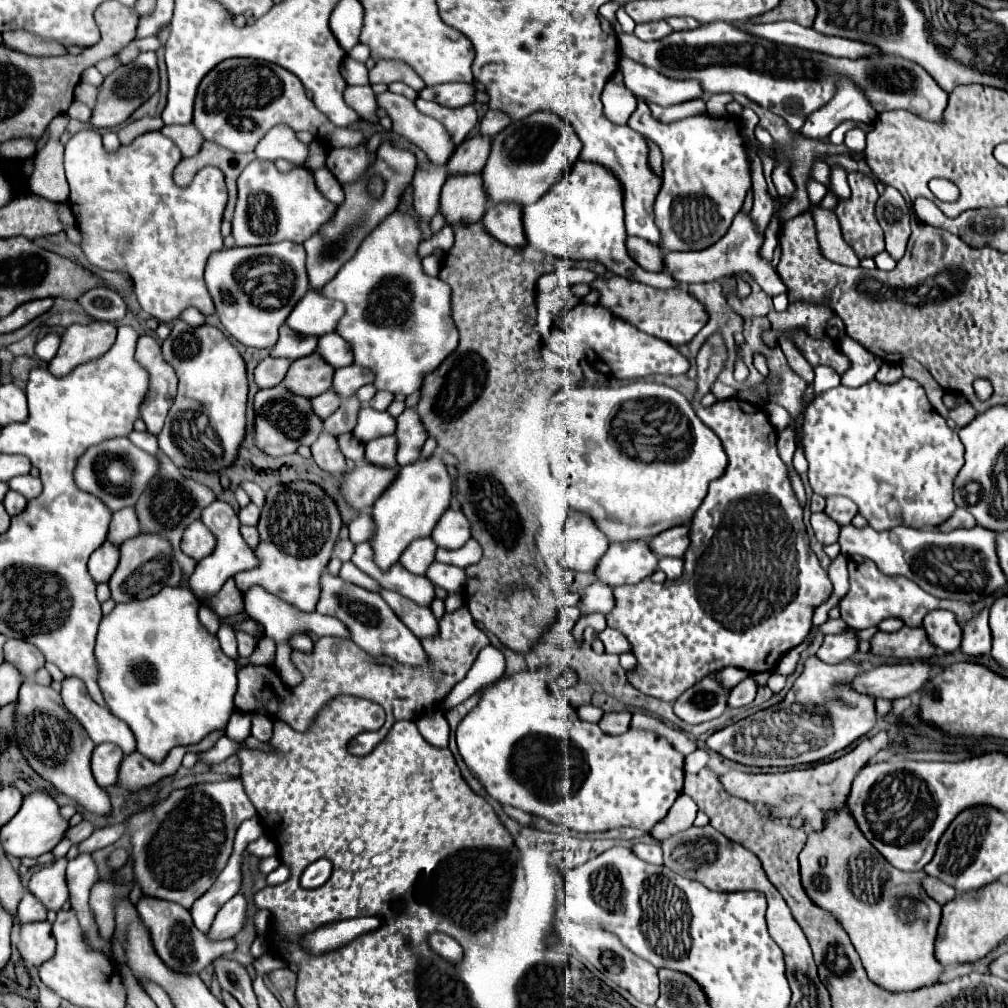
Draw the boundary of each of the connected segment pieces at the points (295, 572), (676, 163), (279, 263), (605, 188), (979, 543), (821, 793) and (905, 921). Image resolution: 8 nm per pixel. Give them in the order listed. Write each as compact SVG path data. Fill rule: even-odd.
M308 481L274 485L266 493L266 503L258 523L260 543L254 553L260 565L234 577L238 591L246 593L250 587L260 585L302 611L316 611L320 575L332 557L332 547L338 539L340 527L342 519L334 501L318 485Z
M638 101L638 109L632 113L628 125L640 135L654 141L664 153L664 183L656 197L656 225L664 233L664 251L698 251L720 241L730 225L734 215L742 209L742 203L752 187L750 181L750 161L744 149L744 135L738 125L738 117L720 117L714 119L708 113L684 117L674 123L660 123L652 117L646 103Z
M280 241L260 247L222 249L208 259L206 285L218 317L232 337L248 347L272 349L278 341L280 325L310 287L304 245Z
M576 161L574 169L564 179L560 179L540 201L524 207L524 231L528 243L544 253L566 259L600 261L612 273L650 285L654 289L678 287L678 281L674 281L668 273L648 273L640 269L628 255L624 189L620 179L604 165L592 161Z
M852 523L840 529L840 549L842 555L862 555L872 559L882 573L904 575L918 583L924 591L940 599L964 599L978 601L982 595L988 595L1006 583L1004 573L1000 573L996 561L996 533L980 525L972 529L956 529L950 533L938 533L934 529L912 529L912 527L894 527L888 531L876 531L870 525L858 529ZM968 581L984 581L982 589L974 589Z
M880 731L874 737L862 739L854 749L850 749L846 755L824 761L820 765L804 767L804 769L790 769L782 773L744 773L744 771L732 771L722 775L722 785L728 793L734 797L746 799L750 803L766 803L770 807L770 813L776 817L784 817L786 821L794 819L796 815L802 815L804 821L808 821L814 829L820 829L824 825L826 809L840 809L844 799L850 793L852 779L856 773L868 763L870 757L874 757L880 749L888 747L890 739L886 731Z
M846 802L838 813L828 813L824 829L808 833L800 853L800 873L806 893L816 905L832 911L840 919L870 981L888 991L912 991L938 983L946 969L934 955L942 905L930 899L922 889L924 871L904 873L890 867L892 865L862 835Z

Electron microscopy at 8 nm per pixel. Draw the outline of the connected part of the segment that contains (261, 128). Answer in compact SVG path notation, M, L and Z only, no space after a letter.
M226 59L206 73L198 85L192 123L200 129L206 141L216 141L236 153L254 151L258 141L280 123L288 125L296 133L312 133L320 141L326 141L330 149L358 147L366 143L366 137L360 131L332 125L306 97L306 89L294 73L260 59Z

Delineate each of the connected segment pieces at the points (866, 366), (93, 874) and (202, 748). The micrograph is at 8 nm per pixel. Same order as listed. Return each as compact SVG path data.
M844 337L840 341L840 349L850 359L850 367L842 375L842 385L846 387L860 387L868 383L882 365L880 357L868 353L860 343L852 341L850 337Z
M80 853L76 859L70 861L68 869L66 869L66 879L68 879L68 887L70 887L70 903L72 903L72 909L76 911L78 919L80 919L86 941L94 949L100 949L100 951L108 953L108 957L112 957L110 943L100 941L100 935L96 933L96 923L92 917L92 911L88 907L90 889L100 879L98 867L92 859L92 853Z
M214 731L204 738L200 743L188 747L188 751L194 751L196 753L205 752L209 750L223 735L225 735L225 731Z

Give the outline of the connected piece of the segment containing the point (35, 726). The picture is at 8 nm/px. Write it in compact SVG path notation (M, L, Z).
M24 681L16 709L16 739L20 749L24 749L24 757L28 757L32 769L44 775L44 779L48 779L60 793L76 799L90 813L110 813L110 797L102 787L98 787L90 771L94 743L74 715L68 713L66 717L66 709L58 691L34 681Z

